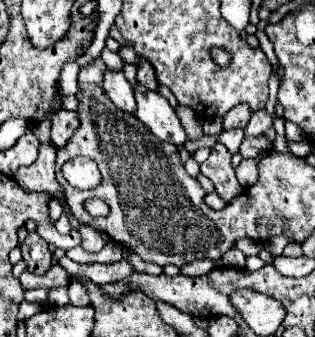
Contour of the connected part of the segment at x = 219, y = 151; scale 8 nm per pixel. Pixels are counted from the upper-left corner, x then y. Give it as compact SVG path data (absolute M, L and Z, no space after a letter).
M217 144L209 158L201 164L201 174L207 176L215 184L215 192L229 204L233 198L241 194L241 184L235 176L235 170L231 166L231 152L223 146Z

